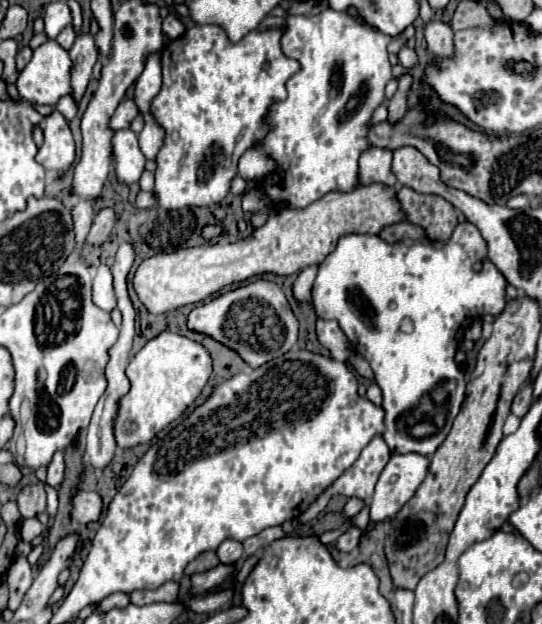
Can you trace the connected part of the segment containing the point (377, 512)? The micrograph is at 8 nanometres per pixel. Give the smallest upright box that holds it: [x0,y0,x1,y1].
[370,453,428,521]

